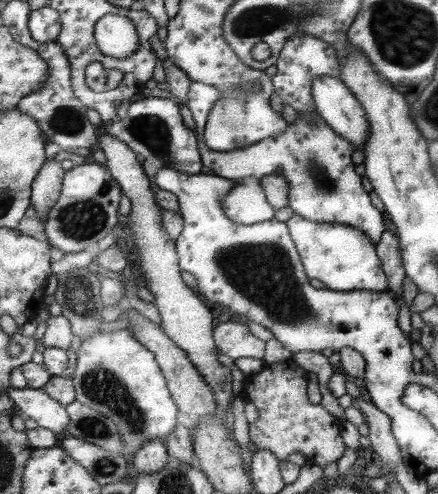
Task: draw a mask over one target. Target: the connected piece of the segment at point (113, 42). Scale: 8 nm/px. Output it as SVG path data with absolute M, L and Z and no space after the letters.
M104 16L104 20L96 26L96 42L100 52L110 58L130 58L130 54L138 50L138 38L140 34L136 32L136 26L124 16Z

